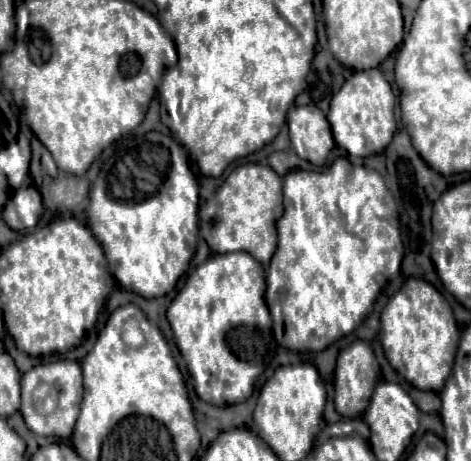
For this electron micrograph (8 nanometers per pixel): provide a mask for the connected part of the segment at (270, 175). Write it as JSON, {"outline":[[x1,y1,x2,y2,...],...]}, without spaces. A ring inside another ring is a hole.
{"outline":[[241,164,237,166,225,180,223,186,217,188,211,202,207,202,199,210,199,232,209,248,217,254,225,252,249,252,257,262,267,266,277,248,277,230,275,220,283,214,281,206,281,176,267,164]]}

